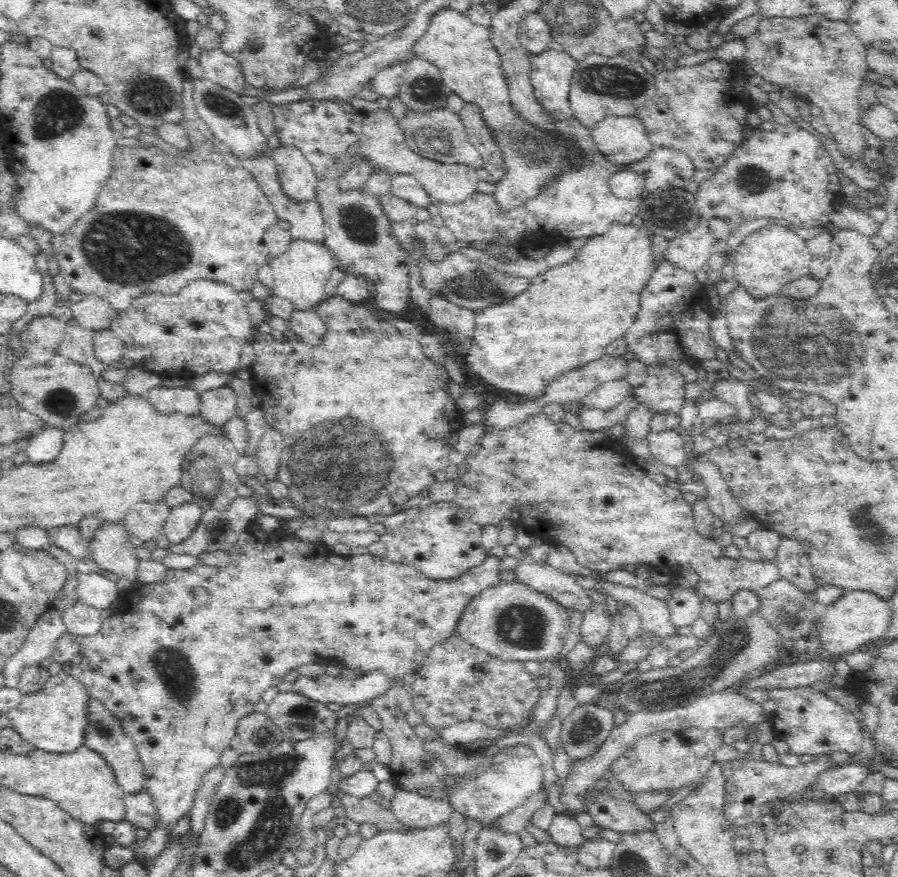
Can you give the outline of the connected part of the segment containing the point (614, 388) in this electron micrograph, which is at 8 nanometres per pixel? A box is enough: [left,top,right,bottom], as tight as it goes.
[580,378,632,411]

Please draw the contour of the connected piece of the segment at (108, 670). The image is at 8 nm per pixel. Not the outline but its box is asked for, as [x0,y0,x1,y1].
[70,523,500,827]

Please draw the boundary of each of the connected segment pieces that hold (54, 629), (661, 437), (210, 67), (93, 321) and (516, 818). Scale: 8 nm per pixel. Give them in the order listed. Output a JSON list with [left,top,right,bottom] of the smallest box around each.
[[2,604,67,687],[647,430,688,469],[198,48,245,93],[70,294,117,330],[494,783,549,832]]

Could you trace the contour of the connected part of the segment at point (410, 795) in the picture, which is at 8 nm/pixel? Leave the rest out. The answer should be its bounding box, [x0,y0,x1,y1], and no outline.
[390,788,451,828]

